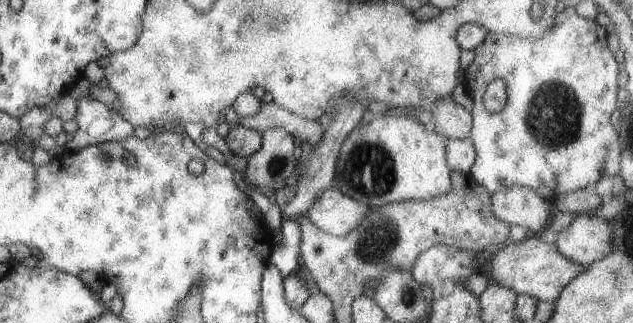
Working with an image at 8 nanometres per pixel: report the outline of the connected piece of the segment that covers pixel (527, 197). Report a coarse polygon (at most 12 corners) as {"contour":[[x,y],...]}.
{"contour":[[523,186],[491,195],[497,219],[538,235],[554,213]]}

